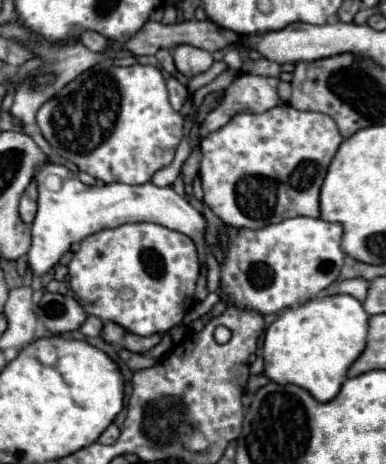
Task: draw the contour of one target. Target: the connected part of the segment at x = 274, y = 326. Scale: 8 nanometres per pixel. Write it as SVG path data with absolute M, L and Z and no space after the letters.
M323 295L303 305L285 309L265 331L265 375L279 385L299 385L317 401L331 401L351 367L363 353L369 315L351 295Z

